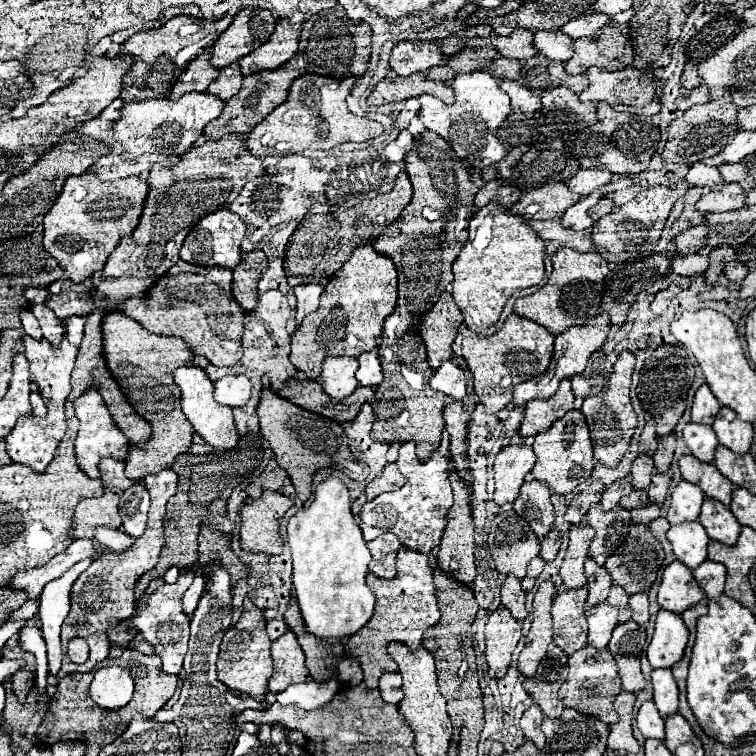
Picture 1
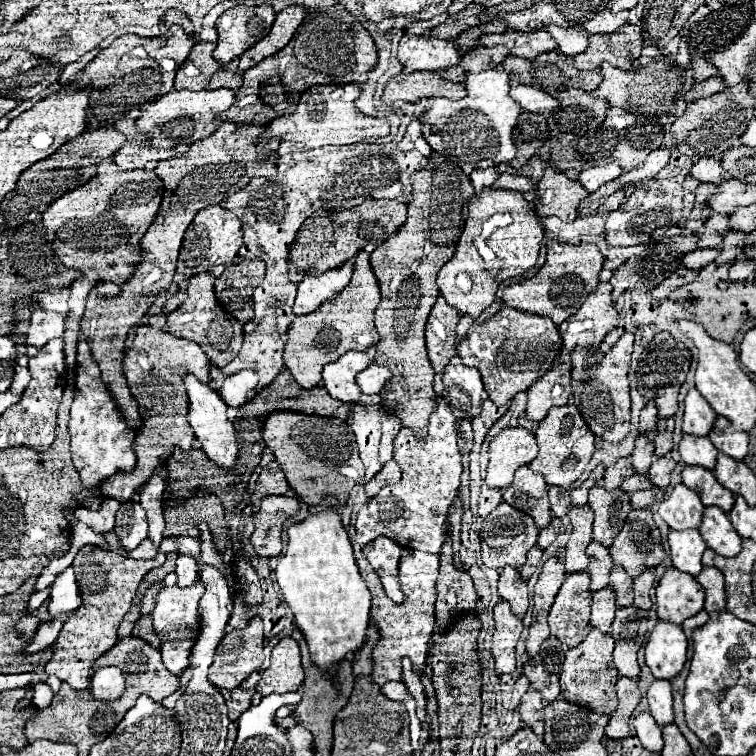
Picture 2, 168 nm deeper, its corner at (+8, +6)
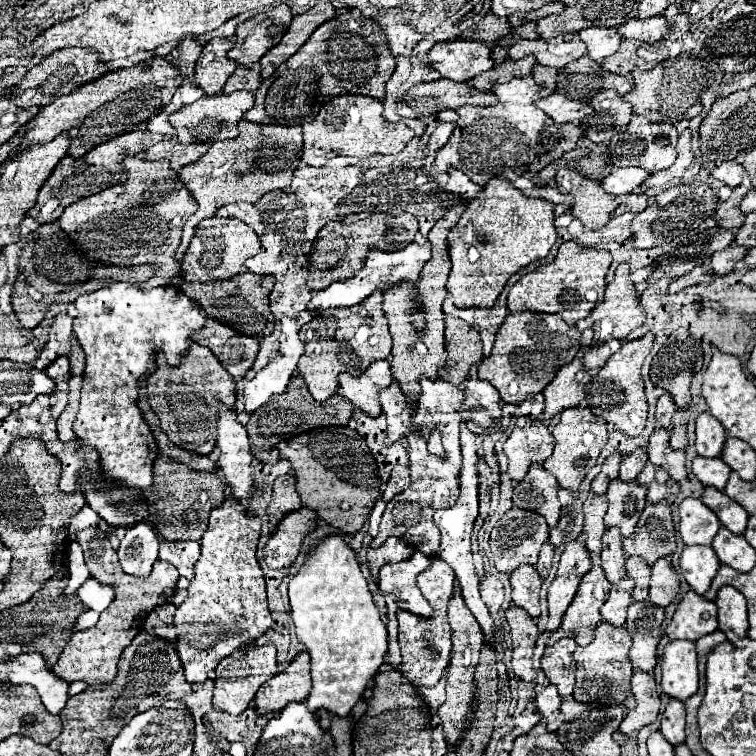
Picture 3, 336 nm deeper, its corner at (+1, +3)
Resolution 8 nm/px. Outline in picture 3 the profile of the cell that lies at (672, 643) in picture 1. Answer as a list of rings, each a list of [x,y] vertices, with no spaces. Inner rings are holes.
[[[672,640],[662,654],[662,690],[680,702],[698,692],[696,648],[688,640]]]

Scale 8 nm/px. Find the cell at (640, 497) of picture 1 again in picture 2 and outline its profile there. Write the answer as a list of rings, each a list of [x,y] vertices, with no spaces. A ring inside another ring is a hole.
[[[633,473],[623,485],[621,485],[621,489],[625,491],[625,493],[635,493],[635,491],[641,491],[641,489],[647,489],[647,487],[651,487],[651,481],[649,481],[649,477],[647,475],[641,475],[641,473]]]

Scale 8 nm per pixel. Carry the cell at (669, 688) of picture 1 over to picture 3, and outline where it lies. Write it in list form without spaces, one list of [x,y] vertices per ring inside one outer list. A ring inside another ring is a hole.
[[[670,700],[666,706],[666,712],[662,714],[662,726],[660,732],[664,734],[664,738],[670,744],[680,744],[686,740],[684,734],[686,728],[686,712],[684,712],[684,704],[678,700]]]

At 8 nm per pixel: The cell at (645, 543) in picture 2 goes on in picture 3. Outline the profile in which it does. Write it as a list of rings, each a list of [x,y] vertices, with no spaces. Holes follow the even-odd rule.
[[[666,502],[646,504],[634,534],[624,540],[624,552],[628,556],[640,556],[652,566],[658,558],[670,556],[674,548],[676,530],[670,506]]]

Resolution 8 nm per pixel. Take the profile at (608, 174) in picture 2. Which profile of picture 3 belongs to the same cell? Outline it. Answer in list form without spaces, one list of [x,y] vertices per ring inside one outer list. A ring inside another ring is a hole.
[[[618,168],[604,178],[604,190],[614,196],[632,194],[648,176],[650,172],[642,168]]]

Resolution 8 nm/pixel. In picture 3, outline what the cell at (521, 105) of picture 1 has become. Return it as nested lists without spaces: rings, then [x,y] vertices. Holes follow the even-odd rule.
[[[550,94],[548,98],[542,98],[536,102],[540,110],[544,110],[554,122],[566,124],[566,122],[580,122],[584,116],[592,114],[592,106],[582,100],[570,100],[564,94]]]

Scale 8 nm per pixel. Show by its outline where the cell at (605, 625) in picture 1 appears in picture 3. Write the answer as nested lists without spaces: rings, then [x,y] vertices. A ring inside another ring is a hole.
[[[626,576],[626,578],[620,580],[620,584],[614,584],[610,588],[610,596],[602,604],[600,614],[612,626],[624,626],[624,622],[626,622],[626,608],[632,602],[632,590],[634,590],[634,586],[636,586],[634,580]]]

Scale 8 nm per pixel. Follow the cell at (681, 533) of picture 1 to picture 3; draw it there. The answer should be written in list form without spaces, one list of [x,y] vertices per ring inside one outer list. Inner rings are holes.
[[[710,546],[684,548],[680,558],[680,572],[696,594],[704,594],[710,588],[718,568],[720,568],[720,560]]]

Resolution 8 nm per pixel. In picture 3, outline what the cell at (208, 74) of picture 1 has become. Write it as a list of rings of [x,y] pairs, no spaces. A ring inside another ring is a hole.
[[[214,38],[202,48],[196,62],[196,82],[206,94],[220,94],[228,76],[236,70],[238,64],[226,56],[232,46],[232,38]]]

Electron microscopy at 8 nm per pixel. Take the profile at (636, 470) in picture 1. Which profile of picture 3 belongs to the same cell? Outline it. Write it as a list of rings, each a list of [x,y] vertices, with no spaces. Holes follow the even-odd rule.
[[[656,428],[650,436],[650,444],[648,444],[648,460],[656,466],[664,464],[664,456],[666,450],[670,448],[670,432],[666,428]]]

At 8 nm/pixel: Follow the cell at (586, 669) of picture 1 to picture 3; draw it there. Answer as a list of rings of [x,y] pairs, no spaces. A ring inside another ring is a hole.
[[[600,622],[594,630],[594,640],[588,646],[578,646],[574,652],[576,668],[576,688],[574,700],[578,702],[600,702],[600,704],[622,704],[624,708],[634,708],[636,698],[630,694],[630,678],[632,678],[632,662],[628,660],[628,650],[632,646],[632,638],[628,630],[616,628],[608,622]]]

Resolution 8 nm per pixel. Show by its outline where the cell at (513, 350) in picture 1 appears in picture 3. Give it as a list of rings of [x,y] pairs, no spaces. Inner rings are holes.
[[[530,310],[508,314],[498,328],[492,354],[478,366],[478,378],[488,380],[504,402],[520,404],[530,394],[542,392],[560,366],[564,366],[564,362],[568,364],[578,354],[580,336],[578,326],[568,326],[558,314],[538,314]]]

